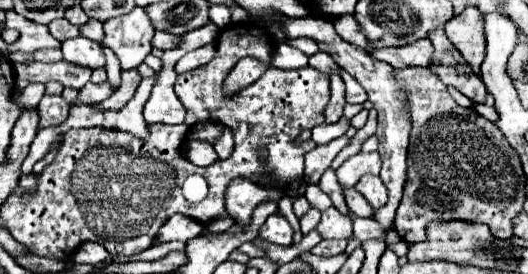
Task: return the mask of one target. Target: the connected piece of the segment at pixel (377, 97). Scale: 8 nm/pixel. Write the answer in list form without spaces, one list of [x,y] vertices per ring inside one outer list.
[[[303,17],[303,19],[285,19],[283,21],[283,29],[287,31],[287,35],[291,39],[297,39],[297,37],[311,37],[319,43],[319,49],[325,51],[325,53],[331,53],[331,57],[353,77],[357,79],[367,95],[369,95],[369,101],[375,105],[377,113],[379,113],[379,127],[377,127],[377,139],[379,139],[379,155],[383,159],[383,167],[381,167],[381,179],[385,183],[385,187],[389,189],[389,201],[385,207],[377,209],[375,211],[375,221],[377,223],[383,223],[383,227],[391,229],[393,225],[393,217],[395,217],[395,211],[397,211],[397,205],[401,201],[401,191],[403,191],[403,185],[405,185],[405,177],[407,177],[407,165],[405,165],[405,159],[407,159],[407,145],[409,145],[409,131],[411,131],[411,113],[409,113],[409,99],[407,99],[407,93],[405,89],[395,81],[395,69],[391,69],[387,63],[383,61],[377,61],[375,57],[371,57],[367,51],[339,39],[335,27],[331,21],[323,19],[323,17]]]

